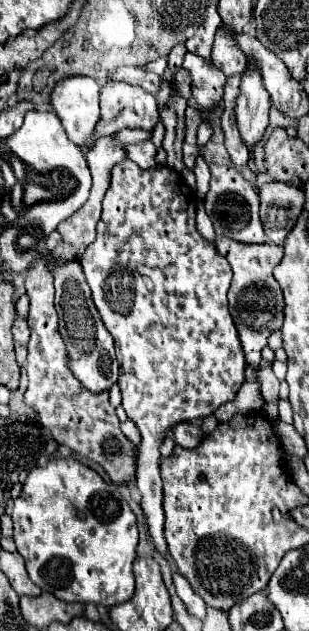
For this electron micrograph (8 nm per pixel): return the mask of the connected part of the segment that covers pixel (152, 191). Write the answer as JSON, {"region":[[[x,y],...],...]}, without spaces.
{"region":[[[127,159],[113,167],[97,239],[79,259],[95,307],[115,341],[123,409],[141,433],[135,473],[143,497],[141,507],[153,545],[167,559],[171,557],[163,537],[157,449],[173,425],[207,417],[219,405],[233,401],[247,367],[227,309],[231,269],[215,245],[197,231],[195,201],[195,191],[173,169],[141,169]]]}

